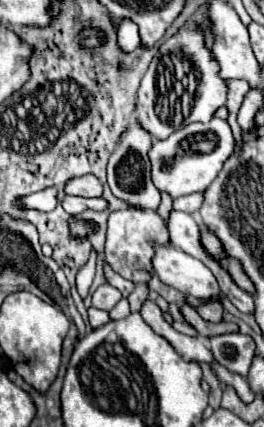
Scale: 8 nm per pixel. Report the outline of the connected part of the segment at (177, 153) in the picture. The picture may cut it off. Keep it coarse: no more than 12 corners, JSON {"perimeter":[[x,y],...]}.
{"perimeter":[[227,119],[191,123],[149,151],[173,199],[205,191],[233,153]]}

